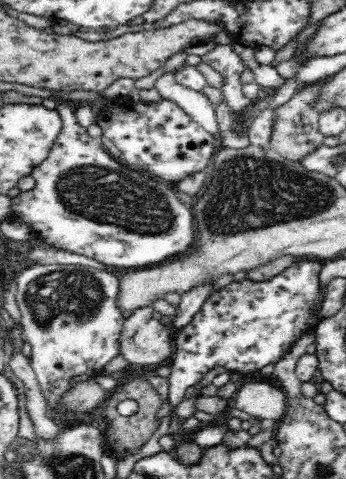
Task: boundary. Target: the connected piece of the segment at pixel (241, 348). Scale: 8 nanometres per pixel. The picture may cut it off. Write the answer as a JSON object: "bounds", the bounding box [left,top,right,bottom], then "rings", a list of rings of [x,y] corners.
{"bounds":[167,259,322,436],"rings":[[[297,259],[271,281],[233,282],[205,301],[193,321],[174,338],[167,395],[171,408],[168,415],[170,436],[181,433],[182,421],[176,409],[184,400],[185,390],[201,381],[212,367],[221,365],[243,373],[260,370],[268,363],[276,364],[301,334],[314,330],[320,319],[313,314],[313,309],[319,297],[318,275],[322,265],[321,260]]]}

